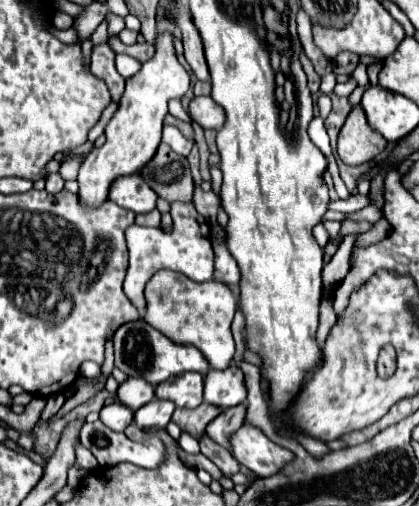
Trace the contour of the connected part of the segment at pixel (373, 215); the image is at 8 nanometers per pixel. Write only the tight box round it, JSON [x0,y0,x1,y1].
[344,206,382,224]

